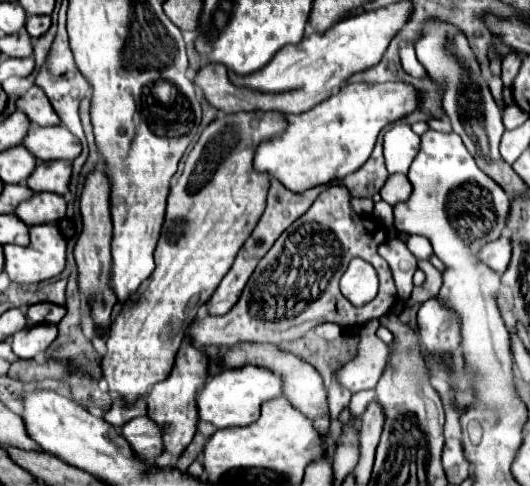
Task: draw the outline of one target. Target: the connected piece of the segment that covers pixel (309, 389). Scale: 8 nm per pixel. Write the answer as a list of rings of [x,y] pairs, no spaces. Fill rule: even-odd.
[[[236,344],[232,348],[220,348],[220,360],[224,368],[240,368],[244,364],[256,364],[270,368],[284,380],[284,396],[306,416],[312,416],[316,420],[316,428],[320,432],[326,432],[330,422],[328,422],[328,402],[326,402],[326,388],[322,384],[320,374],[304,360],[298,356],[284,352],[272,344]]]

